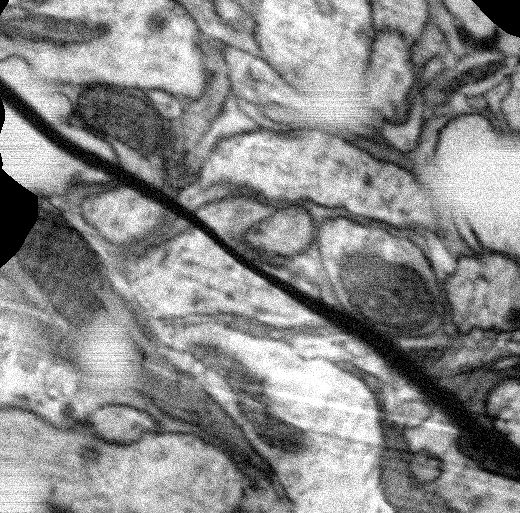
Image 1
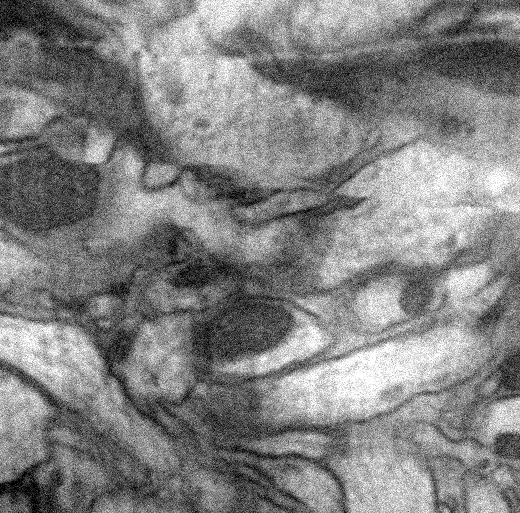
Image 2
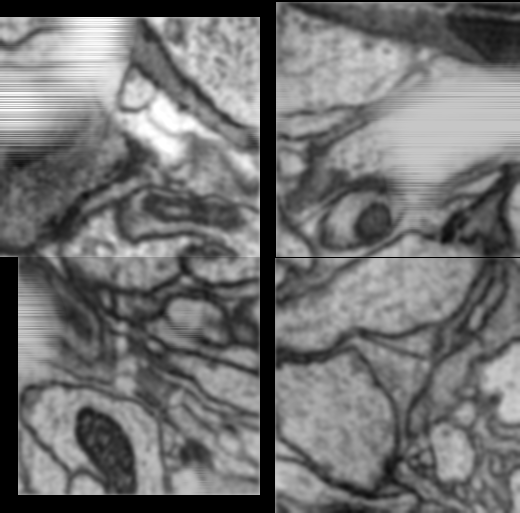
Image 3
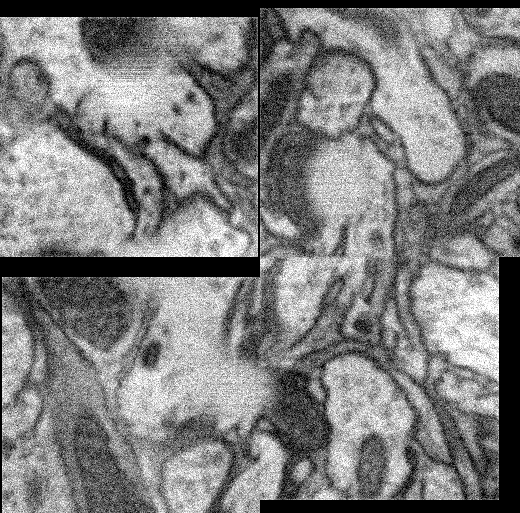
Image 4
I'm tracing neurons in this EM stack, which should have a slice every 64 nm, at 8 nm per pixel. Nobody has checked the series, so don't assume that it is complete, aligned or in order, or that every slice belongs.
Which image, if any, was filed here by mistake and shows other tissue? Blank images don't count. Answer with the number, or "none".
none

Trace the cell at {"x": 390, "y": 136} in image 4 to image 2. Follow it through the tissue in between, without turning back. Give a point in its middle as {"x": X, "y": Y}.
{"x": 171, "y": 426}

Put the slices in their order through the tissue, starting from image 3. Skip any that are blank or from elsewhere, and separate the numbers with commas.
3, 2, 1, 4

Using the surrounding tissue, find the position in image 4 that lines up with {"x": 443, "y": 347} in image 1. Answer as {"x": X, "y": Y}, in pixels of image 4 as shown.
{"x": 266, "y": 127}

